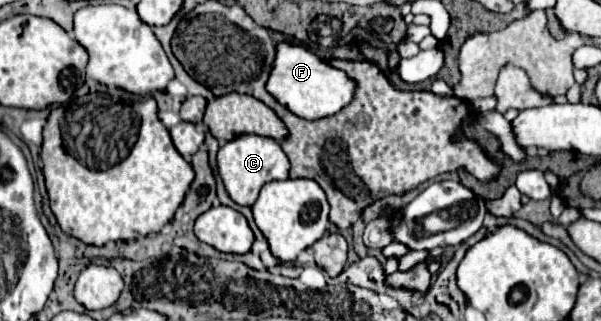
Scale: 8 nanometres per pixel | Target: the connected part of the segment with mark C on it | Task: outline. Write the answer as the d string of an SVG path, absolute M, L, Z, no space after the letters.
M244 134L238 136L236 140L226 142L218 152L216 164L228 196L240 206L252 206L258 198L260 188L272 180L286 180L290 168L290 162L276 140L264 136L252 136L252 134Z

